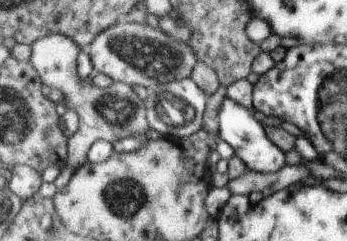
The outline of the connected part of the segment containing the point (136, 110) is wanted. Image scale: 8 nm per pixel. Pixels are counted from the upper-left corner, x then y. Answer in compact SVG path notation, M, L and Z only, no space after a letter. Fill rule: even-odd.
M65 34L45 35L30 44L32 55L30 63L35 66L43 83L51 88L56 88L63 93L65 105L62 110L75 110L79 114L79 132L68 140L67 165L76 171L89 163L89 151L97 140L107 140L113 144L119 138L133 135L144 135L147 129L148 110L145 101L131 88L130 84L114 81L108 87L99 88L95 84L87 84L79 78L79 54L84 51L72 37Z

